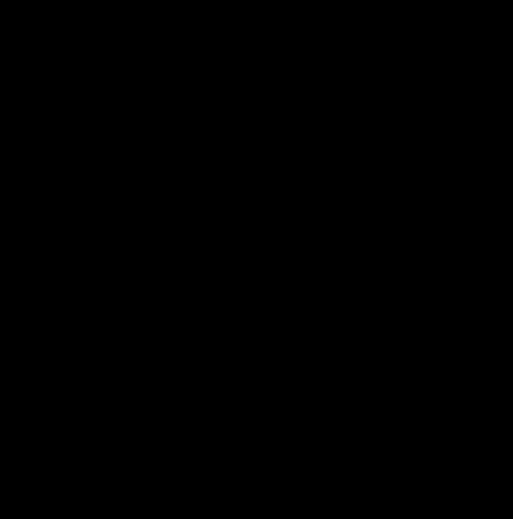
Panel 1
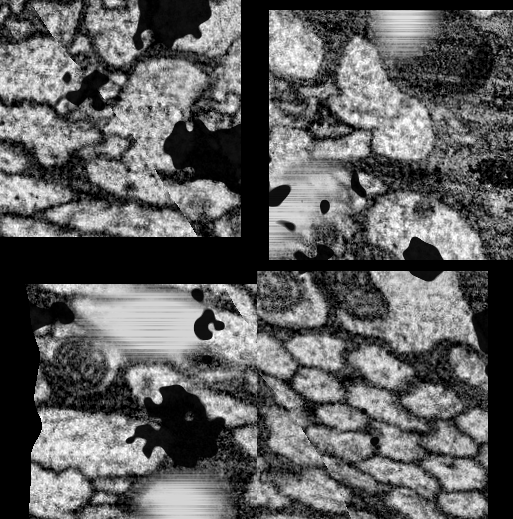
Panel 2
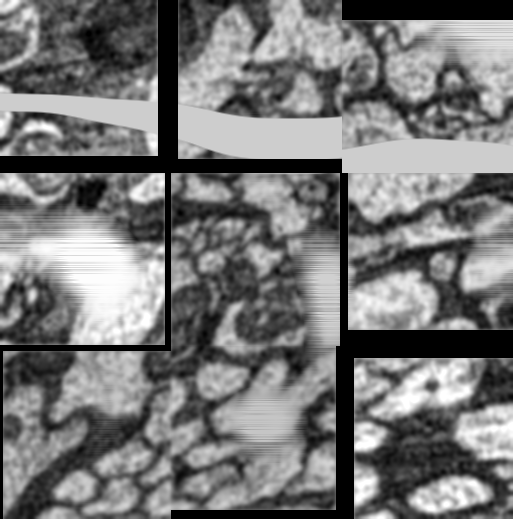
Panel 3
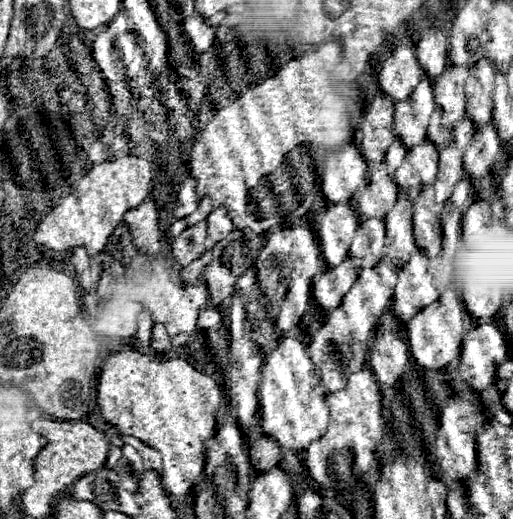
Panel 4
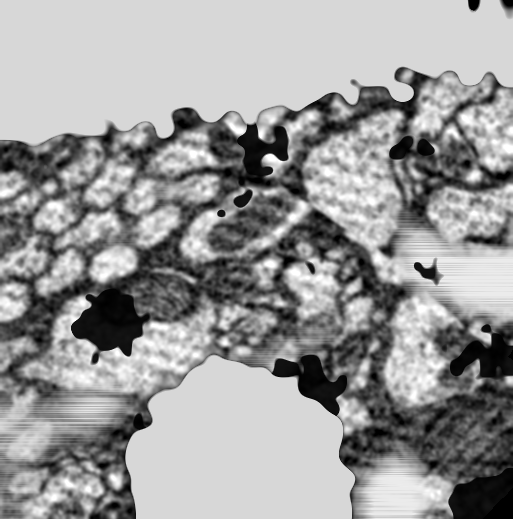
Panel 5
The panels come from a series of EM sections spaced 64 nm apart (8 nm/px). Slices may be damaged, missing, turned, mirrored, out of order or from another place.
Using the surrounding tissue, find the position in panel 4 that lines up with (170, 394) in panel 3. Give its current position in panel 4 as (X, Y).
(330, 171)

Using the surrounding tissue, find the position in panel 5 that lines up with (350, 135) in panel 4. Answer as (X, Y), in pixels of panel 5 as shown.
(74, 292)

